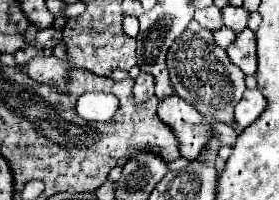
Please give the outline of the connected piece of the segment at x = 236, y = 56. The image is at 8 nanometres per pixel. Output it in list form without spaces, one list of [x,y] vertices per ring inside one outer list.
[[[246,28],[244,32],[238,34],[238,40],[236,44],[232,44],[228,50],[228,56],[230,60],[240,66],[240,70],[248,76],[248,74],[254,74],[256,72],[256,34]]]

